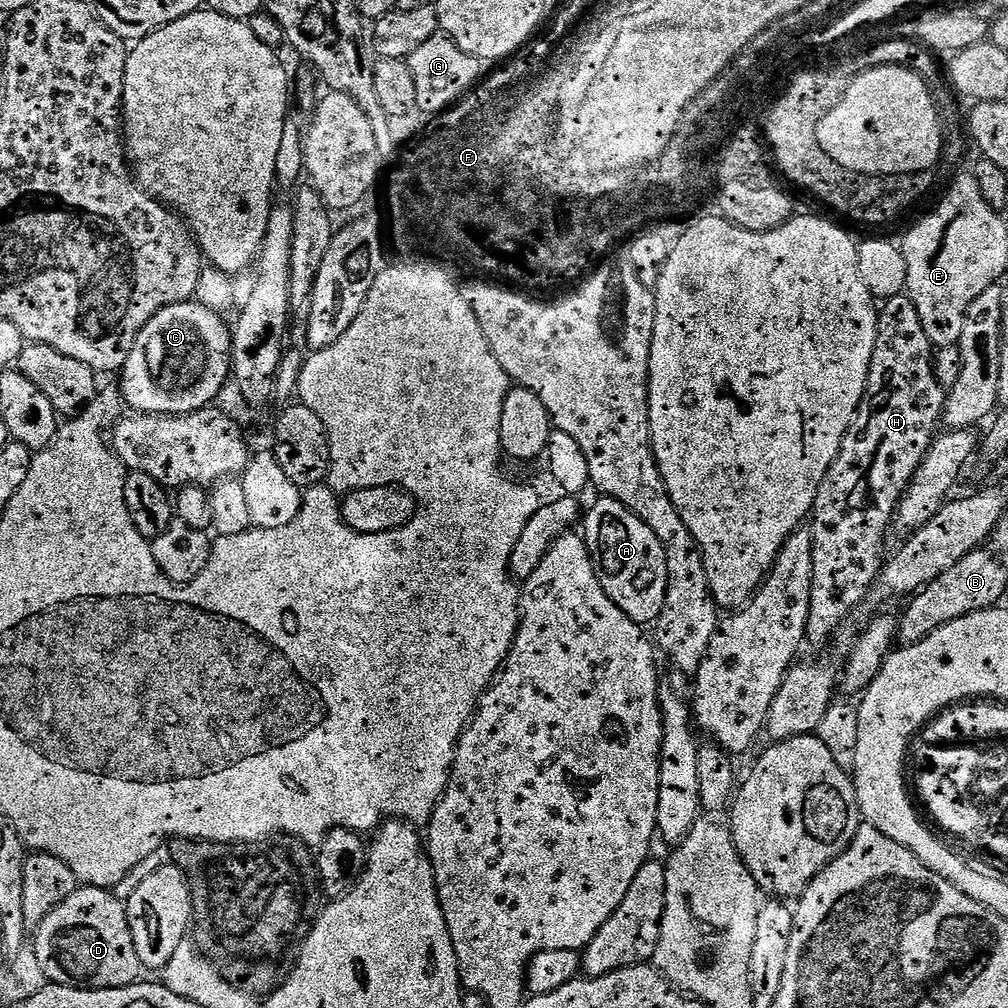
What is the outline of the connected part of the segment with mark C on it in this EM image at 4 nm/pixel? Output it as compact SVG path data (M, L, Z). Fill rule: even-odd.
M195 299L187 300L174 306L166 306L142 326L138 338L134 342L134 350L130 350L130 358L126 358L119 373L118 387L124 395L124 403L133 413L166 414L181 416L207 408L212 400L230 380L232 370L232 330L221 313L210 310L205 304Z

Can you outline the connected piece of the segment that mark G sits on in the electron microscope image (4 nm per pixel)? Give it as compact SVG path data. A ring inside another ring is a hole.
M437 34L423 46L418 46L418 50L408 56L407 62L410 75L414 77L416 107L421 113L424 111L431 114L446 112L453 104L464 99L480 83L486 68L485 61L479 60L474 54L466 54L462 46L443 34Z

